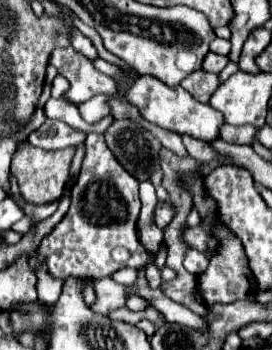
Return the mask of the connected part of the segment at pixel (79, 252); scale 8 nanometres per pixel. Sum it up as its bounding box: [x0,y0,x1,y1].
[38,134,152,280]

